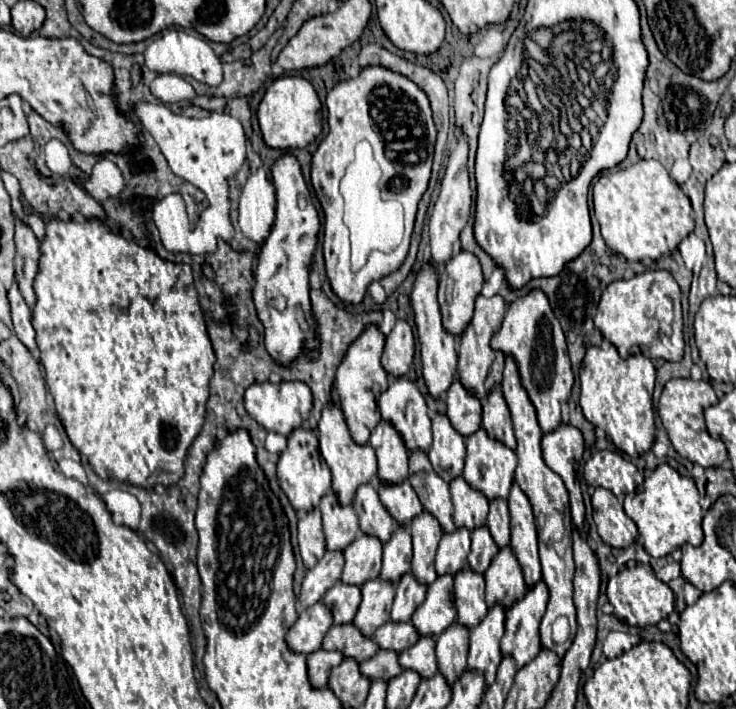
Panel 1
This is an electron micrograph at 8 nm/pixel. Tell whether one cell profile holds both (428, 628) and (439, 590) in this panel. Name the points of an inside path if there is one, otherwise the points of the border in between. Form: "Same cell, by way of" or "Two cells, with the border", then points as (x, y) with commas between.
Same cell, by way of (425, 627)

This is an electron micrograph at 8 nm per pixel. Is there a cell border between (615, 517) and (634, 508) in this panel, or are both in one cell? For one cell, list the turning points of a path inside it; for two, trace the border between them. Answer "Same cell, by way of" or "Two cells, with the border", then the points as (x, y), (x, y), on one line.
Two cells, with the border (622, 501), (625, 514), (637, 525), (638, 536), (636, 543)

